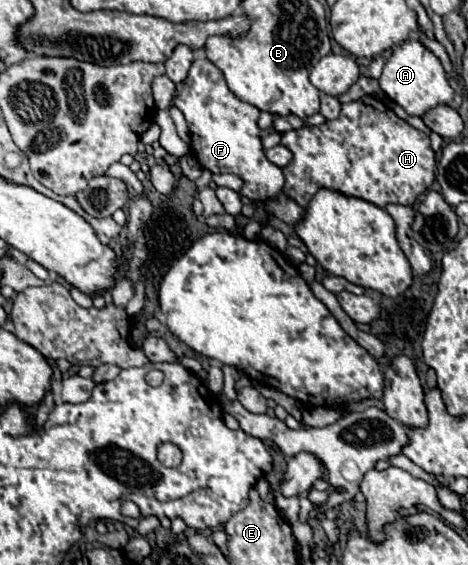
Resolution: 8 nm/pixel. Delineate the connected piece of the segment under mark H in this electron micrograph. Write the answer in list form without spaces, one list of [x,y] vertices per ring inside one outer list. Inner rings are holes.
[[[375,97],[345,103],[339,119],[325,121],[319,127],[283,133],[281,145],[293,153],[291,163],[283,169],[285,177],[293,177],[293,187],[283,187],[283,193],[303,209],[319,189],[359,197],[381,209],[391,203],[413,205],[435,179],[435,153],[429,135],[399,119]]]

